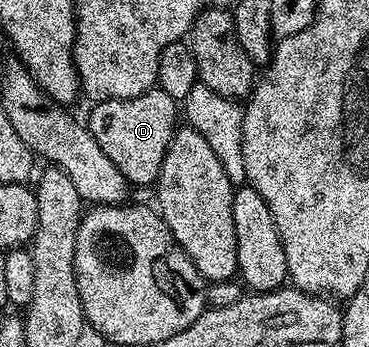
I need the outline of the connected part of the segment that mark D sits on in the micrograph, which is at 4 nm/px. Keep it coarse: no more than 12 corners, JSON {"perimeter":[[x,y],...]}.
{"perimeter":[[153,88],[97,102],[86,125],[133,187],[151,187],[178,129]]}

